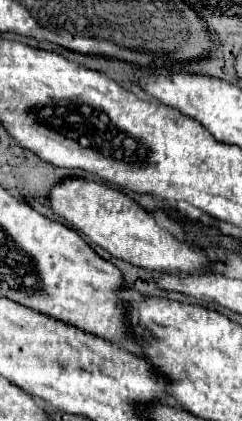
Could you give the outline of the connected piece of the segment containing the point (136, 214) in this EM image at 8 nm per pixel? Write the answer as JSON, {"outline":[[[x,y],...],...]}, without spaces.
{"outline":[[[69,177],[57,183],[49,195],[51,211],[69,223],[73,229],[87,235],[95,245],[109,251],[113,257],[119,257],[137,267],[157,271],[157,273],[203,273],[207,271],[201,263],[207,261],[207,255],[197,253],[189,243],[175,239],[169,231],[161,229],[151,213],[139,207],[133,199],[121,193],[115,187],[101,185],[87,179]]]}

